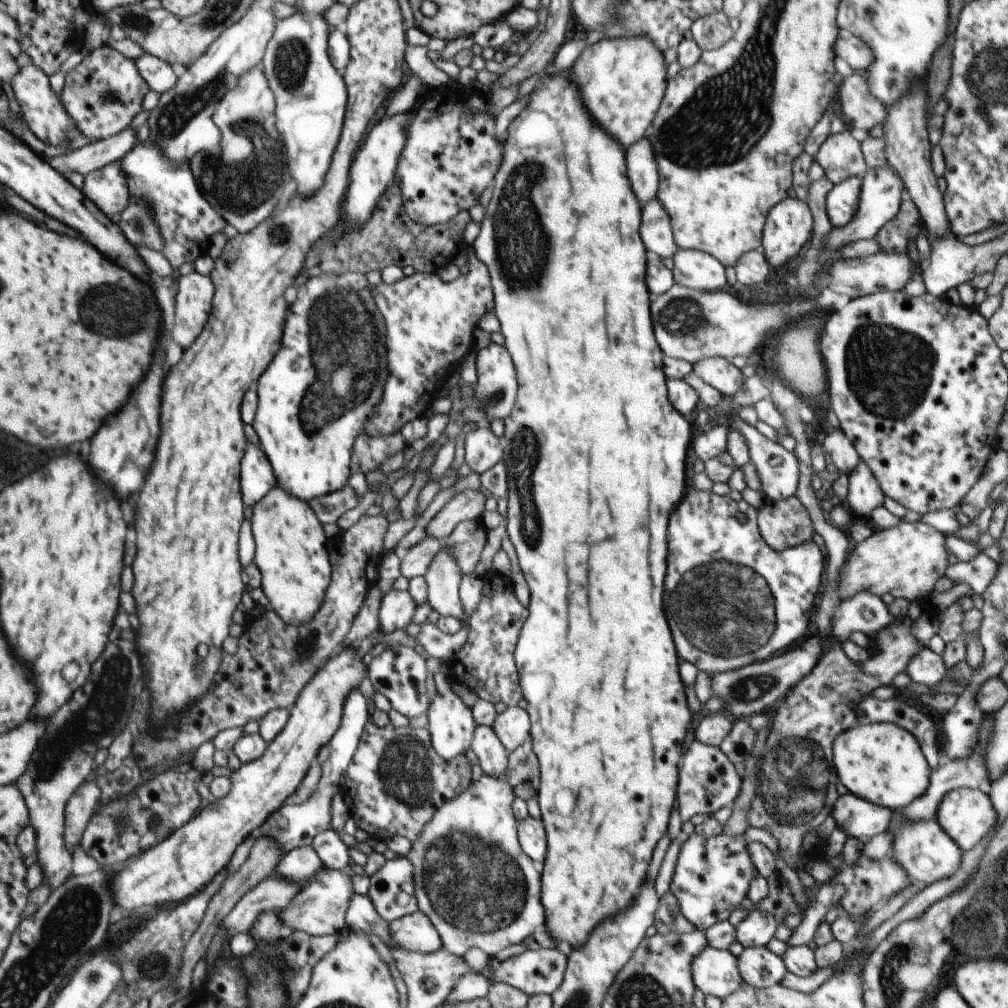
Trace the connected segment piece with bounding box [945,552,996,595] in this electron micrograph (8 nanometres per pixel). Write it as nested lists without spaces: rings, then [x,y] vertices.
[[[978,552],[969,562],[948,565],[946,576],[953,583],[965,582],[974,593],[981,594],[996,573],[996,562]]]

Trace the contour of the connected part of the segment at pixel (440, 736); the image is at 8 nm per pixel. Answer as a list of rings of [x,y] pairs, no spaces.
[[[437,673],[433,677],[435,691],[426,710],[428,722],[425,728],[430,732],[430,743],[434,751],[448,761],[467,750],[469,742],[472,742],[471,734],[474,734],[476,721],[471,718],[471,712],[461,702],[461,698],[451,692],[452,678],[443,673]]]

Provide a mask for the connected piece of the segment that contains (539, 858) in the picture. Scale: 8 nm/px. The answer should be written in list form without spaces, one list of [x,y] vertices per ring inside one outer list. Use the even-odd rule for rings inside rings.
[[[530,816],[525,817],[522,821],[517,822],[518,843],[522,847],[522,851],[532,861],[543,863],[546,855],[546,834],[545,824],[541,819],[534,819]]]

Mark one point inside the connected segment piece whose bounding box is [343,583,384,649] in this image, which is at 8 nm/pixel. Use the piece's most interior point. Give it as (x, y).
(366, 620)

